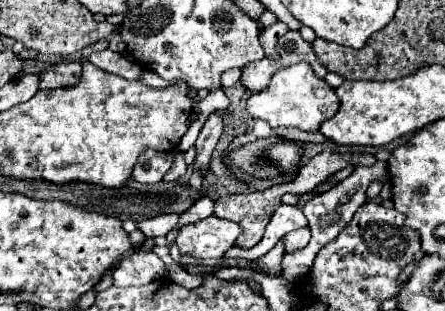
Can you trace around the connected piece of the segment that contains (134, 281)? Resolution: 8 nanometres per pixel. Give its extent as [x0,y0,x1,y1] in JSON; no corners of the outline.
[113,251,165,287]

